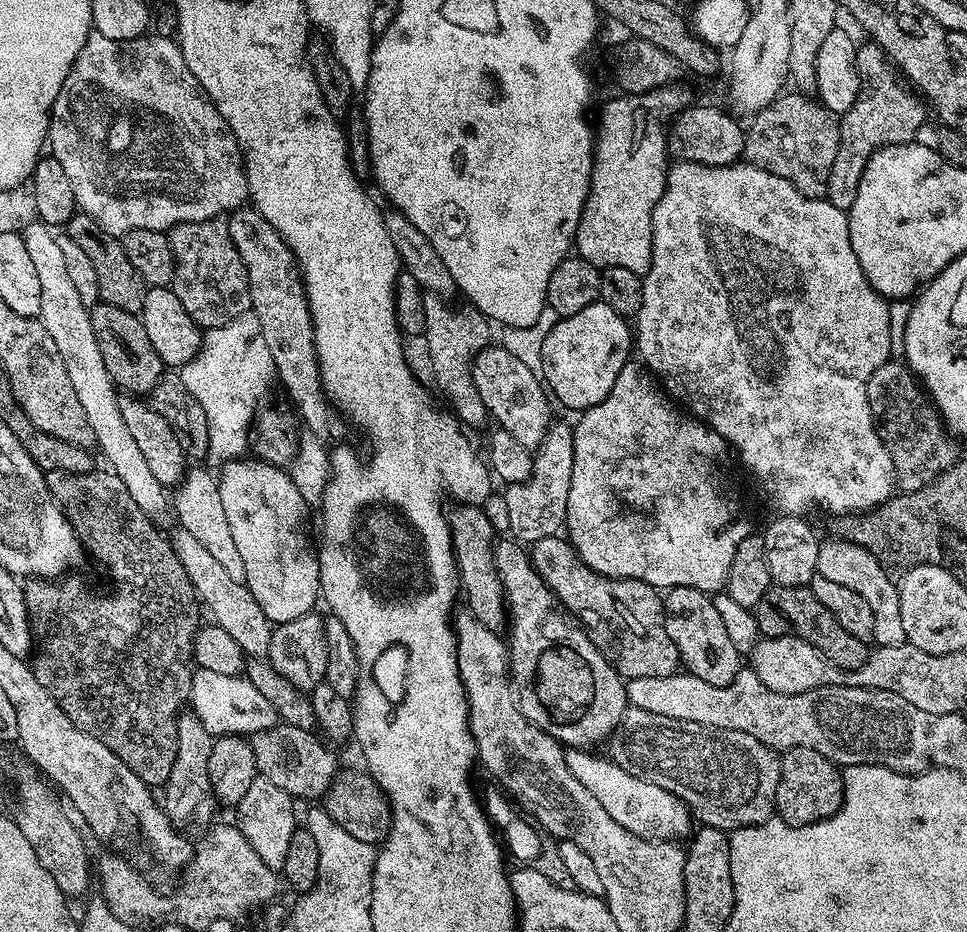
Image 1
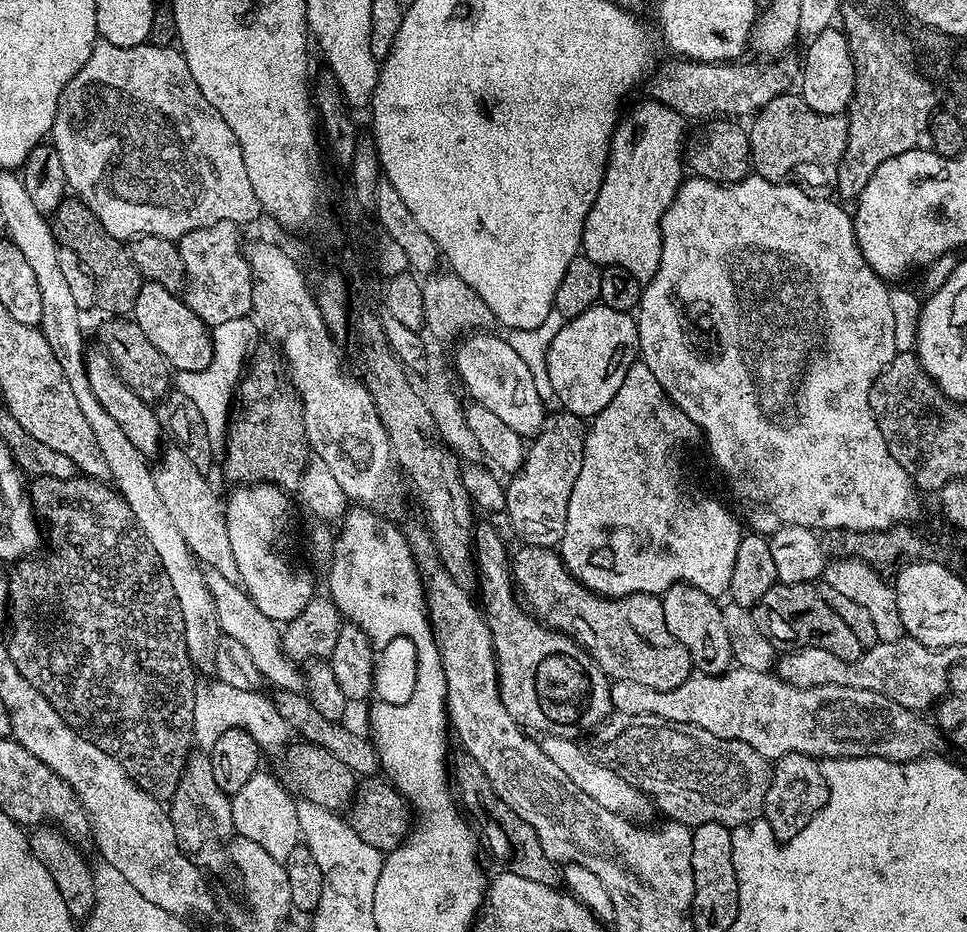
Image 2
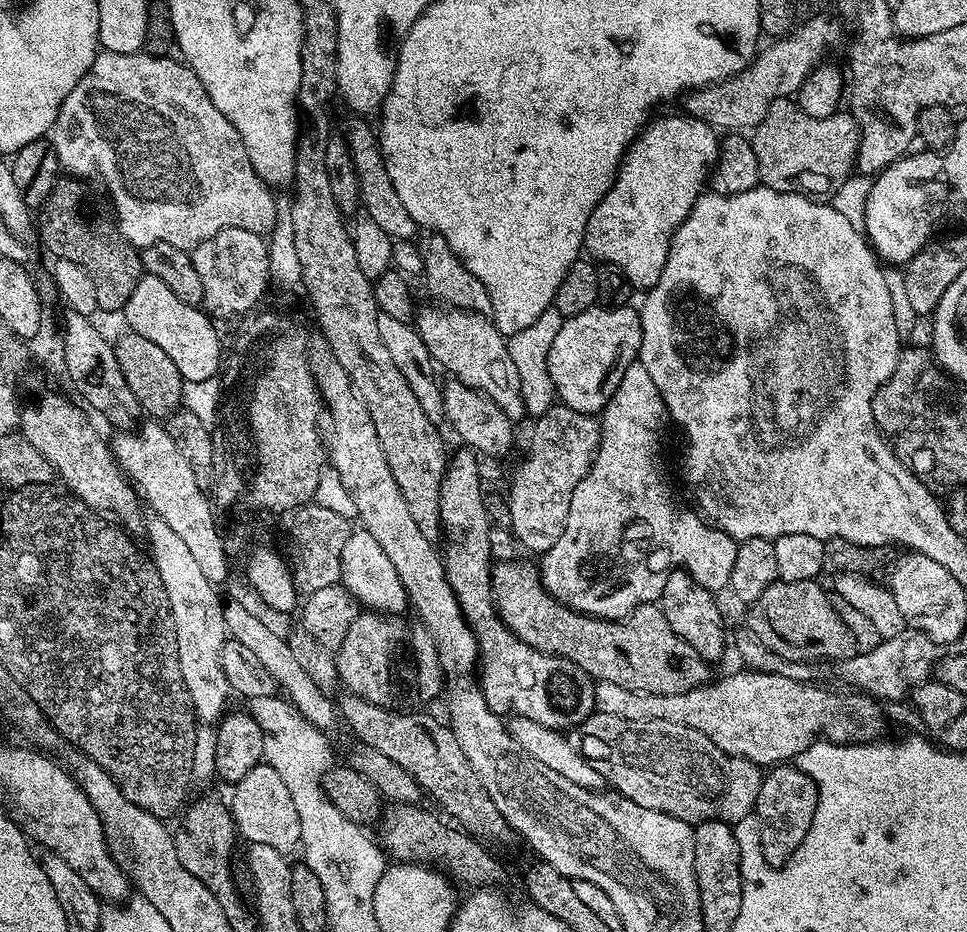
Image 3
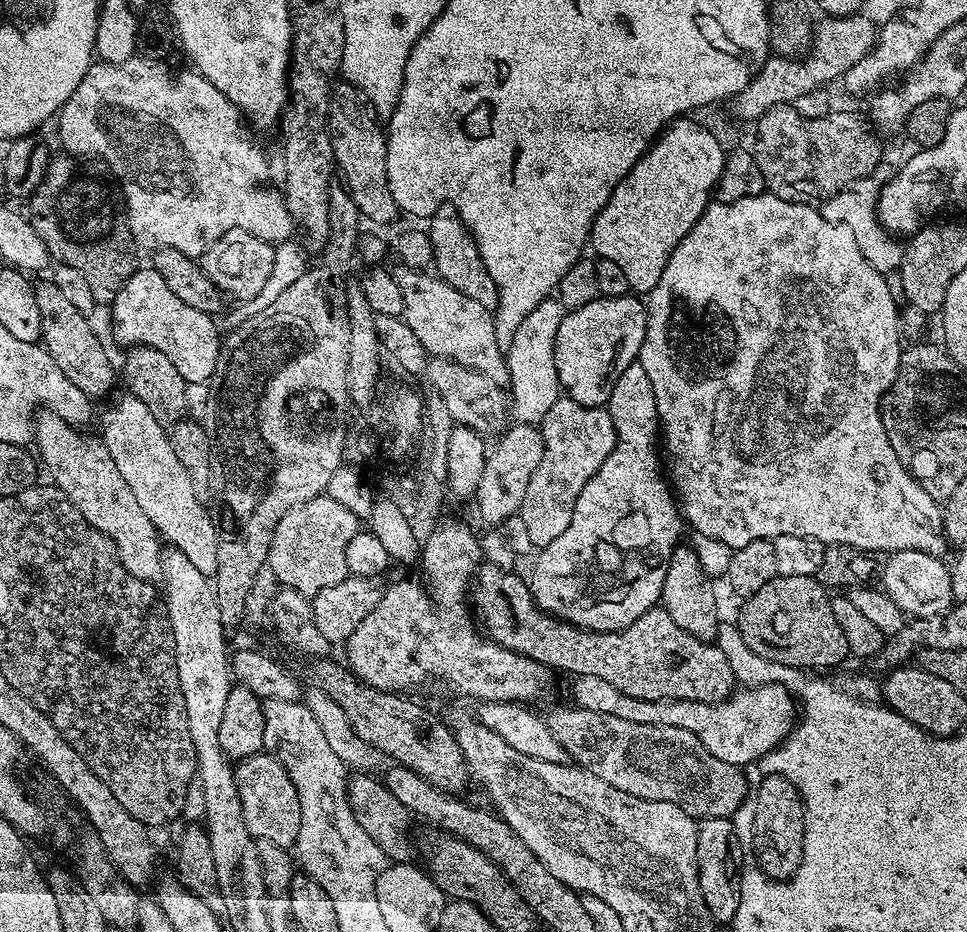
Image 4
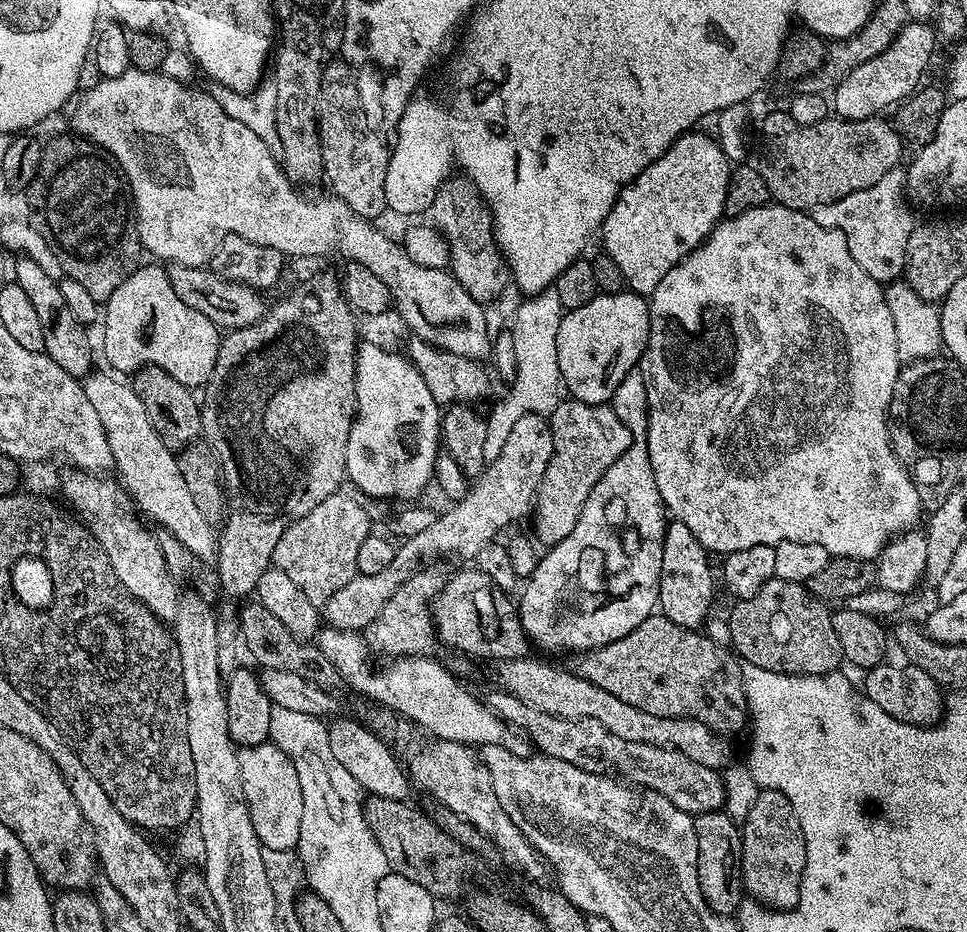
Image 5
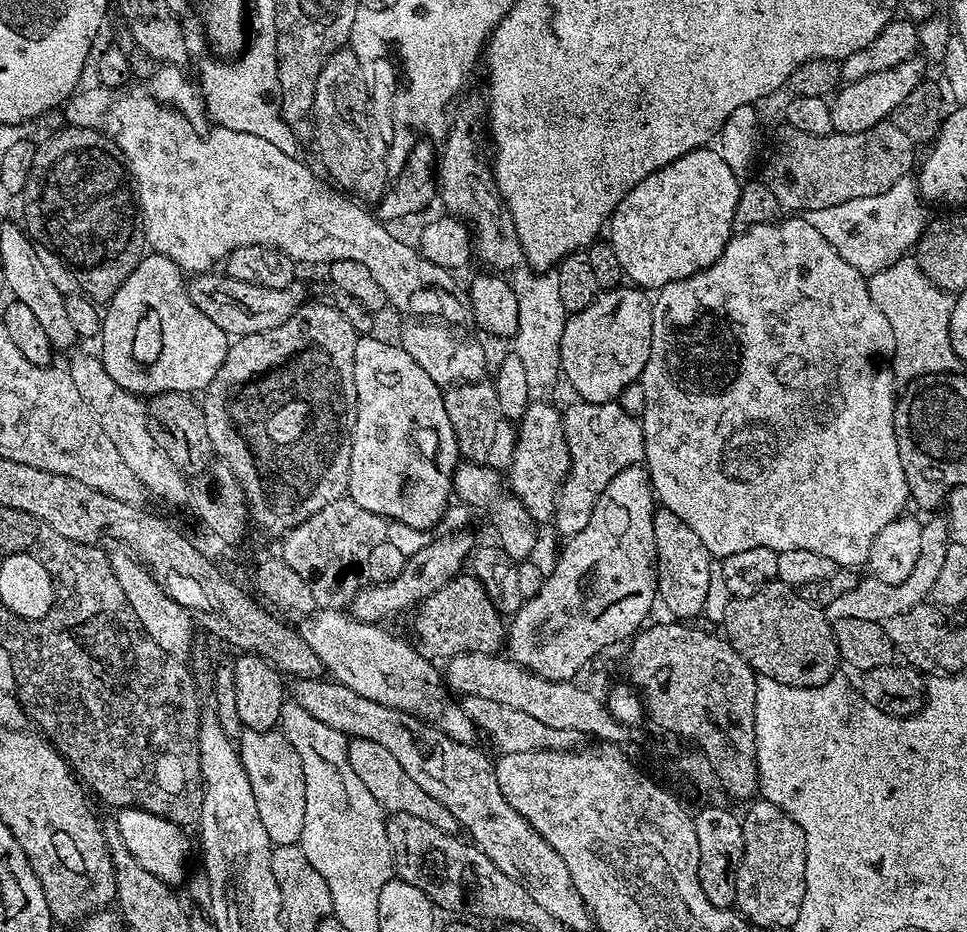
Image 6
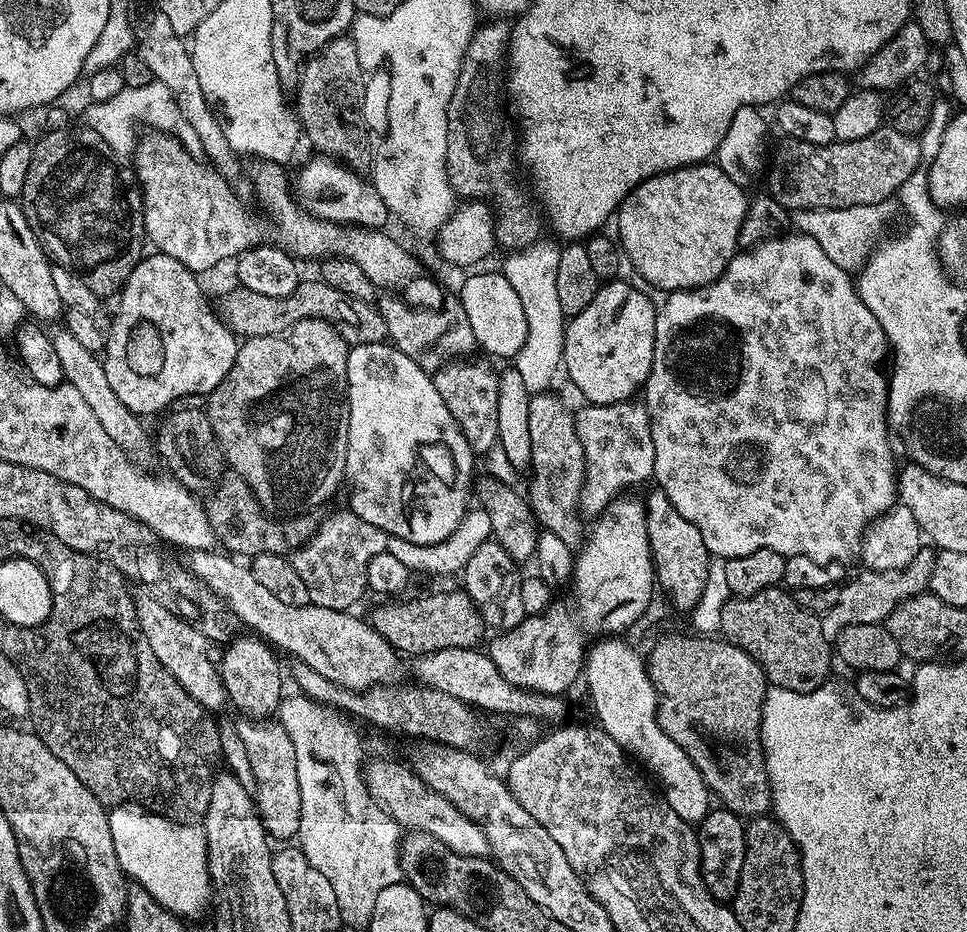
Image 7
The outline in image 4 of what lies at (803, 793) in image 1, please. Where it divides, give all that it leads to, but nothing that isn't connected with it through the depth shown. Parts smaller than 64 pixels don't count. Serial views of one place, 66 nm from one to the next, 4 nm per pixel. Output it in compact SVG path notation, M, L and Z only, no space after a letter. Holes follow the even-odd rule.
M768 774L760 785L755 785L756 809L752 812L752 848L756 851L756 865L770 880L781 882L790 880L802 862L804 849L804 802L800 798L800 791L786 778L775 774Z

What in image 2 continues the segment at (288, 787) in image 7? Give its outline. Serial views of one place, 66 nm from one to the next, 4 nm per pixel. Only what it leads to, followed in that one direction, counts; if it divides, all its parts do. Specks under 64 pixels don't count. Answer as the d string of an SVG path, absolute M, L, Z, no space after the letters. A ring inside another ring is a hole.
M257 770L242 790L231 793L232 826L236 836L250 838L250 842L262 846L270 858L283 862L290 858L294 846L302 842L302 829L298 826L301 813L296 808L293 793L289 792L275 775Z

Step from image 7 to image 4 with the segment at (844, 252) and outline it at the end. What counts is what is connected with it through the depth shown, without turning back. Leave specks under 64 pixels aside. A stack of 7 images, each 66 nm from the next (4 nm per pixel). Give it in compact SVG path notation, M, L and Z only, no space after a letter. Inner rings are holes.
M907 136L900 139L885 147L878 166L870 174L850 182L845 190L840 190L838 194L832 195L830 199L824 200L819 205L820 213L824 218L846 225L853 231L862 256L884 275L899 269L903 256L903 245L892 237L891 233L884 230L876 216L877 200L881 196L881 190L896 176L898 169L913 158L913 151L910 151L913 147L912 140Z

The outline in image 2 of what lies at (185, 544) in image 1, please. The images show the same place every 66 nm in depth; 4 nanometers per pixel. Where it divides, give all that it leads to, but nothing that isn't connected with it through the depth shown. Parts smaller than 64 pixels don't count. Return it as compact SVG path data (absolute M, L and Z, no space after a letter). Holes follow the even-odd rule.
M211 570L205 571L204 578L206 586L214 598L214 614L218 614L218 626L221 633L236 639L250 653L250 659L260 671L261 677L267 683L269 680L273 684L271 686L273 689L303 693L306 688L304 673L298 667L297 661L290 659L284 653L282 632L276 621L266 618L266 614L262 614L262 610L258 610L258 606L254 606L254 602L240 584L229 582L228 579L222 578L222 574Z

